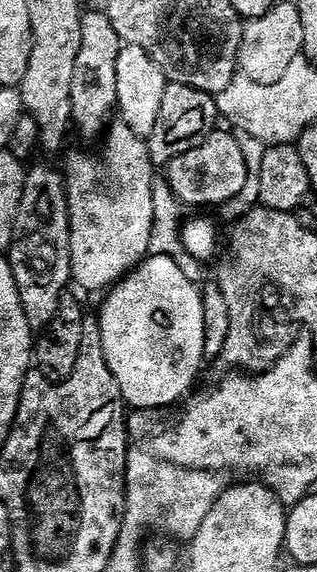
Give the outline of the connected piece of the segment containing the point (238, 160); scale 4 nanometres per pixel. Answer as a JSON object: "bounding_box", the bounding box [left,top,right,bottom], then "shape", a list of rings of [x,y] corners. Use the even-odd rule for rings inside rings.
{"bounding_box":[164,133,249,206],"shape":[[[233,133],[209,134],[203,142],[178,154],[171,160],[164,177],[170,182],[170,188],[178,201],[190,206],[216,206],[232,200],[244,188],[249,169],[246,167],[244,152],[240,150]]]}

